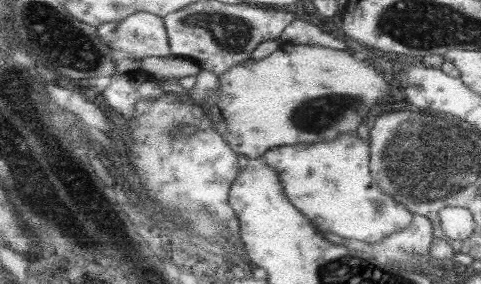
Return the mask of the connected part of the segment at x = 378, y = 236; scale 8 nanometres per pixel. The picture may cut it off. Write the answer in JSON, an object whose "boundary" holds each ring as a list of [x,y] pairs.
{"boundary":[[[354,132],[352,135],[342,135],[332,141],[267,149],[257,162],[274,171],[286,200],[290,201],[320,233],[328,232],[342,239],[356,239],[356,241],[374,244],[390,234],[394,235],[405,229],[413,217],[409,209],[395,202],[388,194],[384,194],[372,182],[369,173],[369,145],[367,141],[358,139],[358,135],[354,135]]]}

